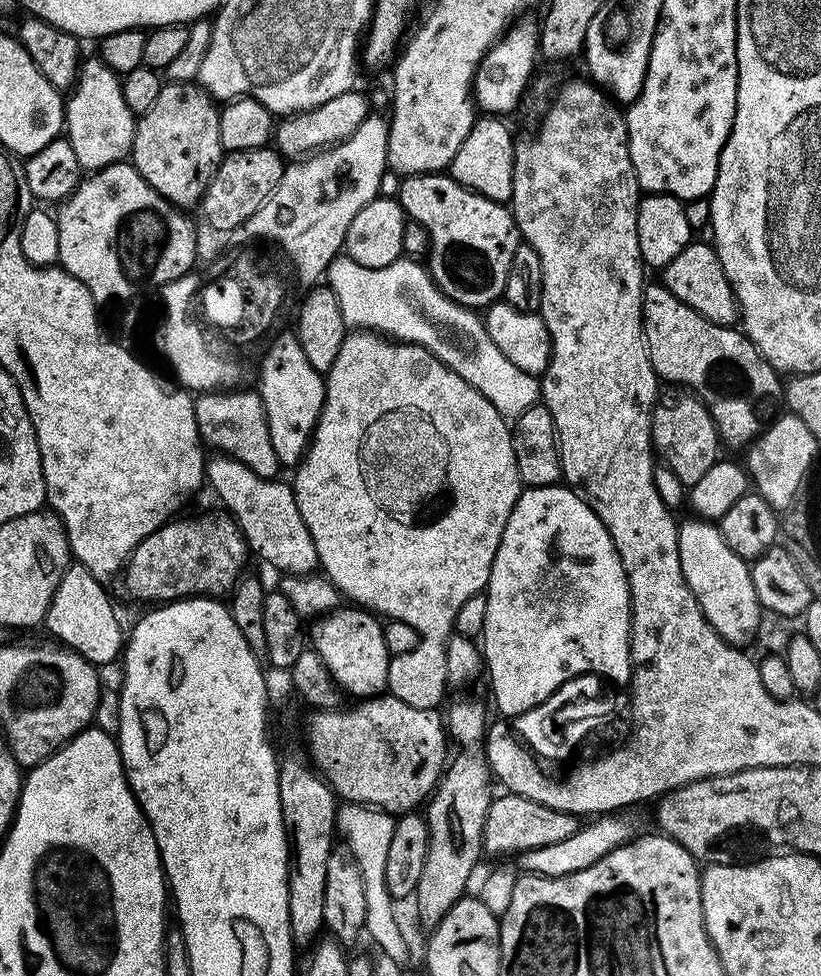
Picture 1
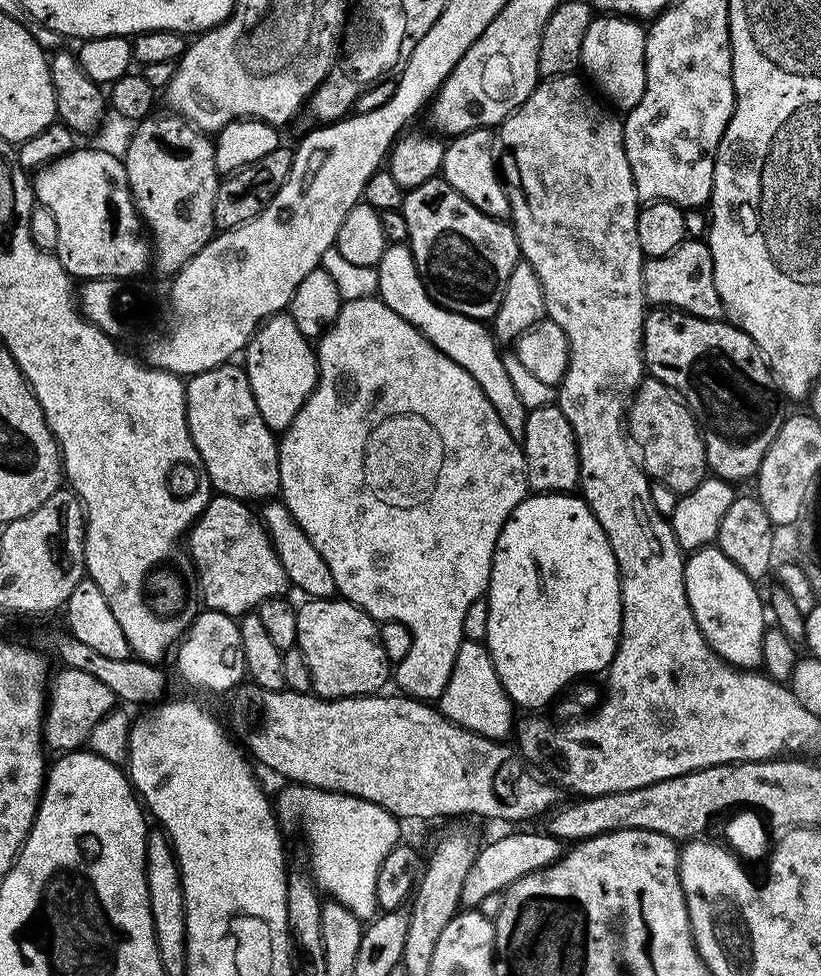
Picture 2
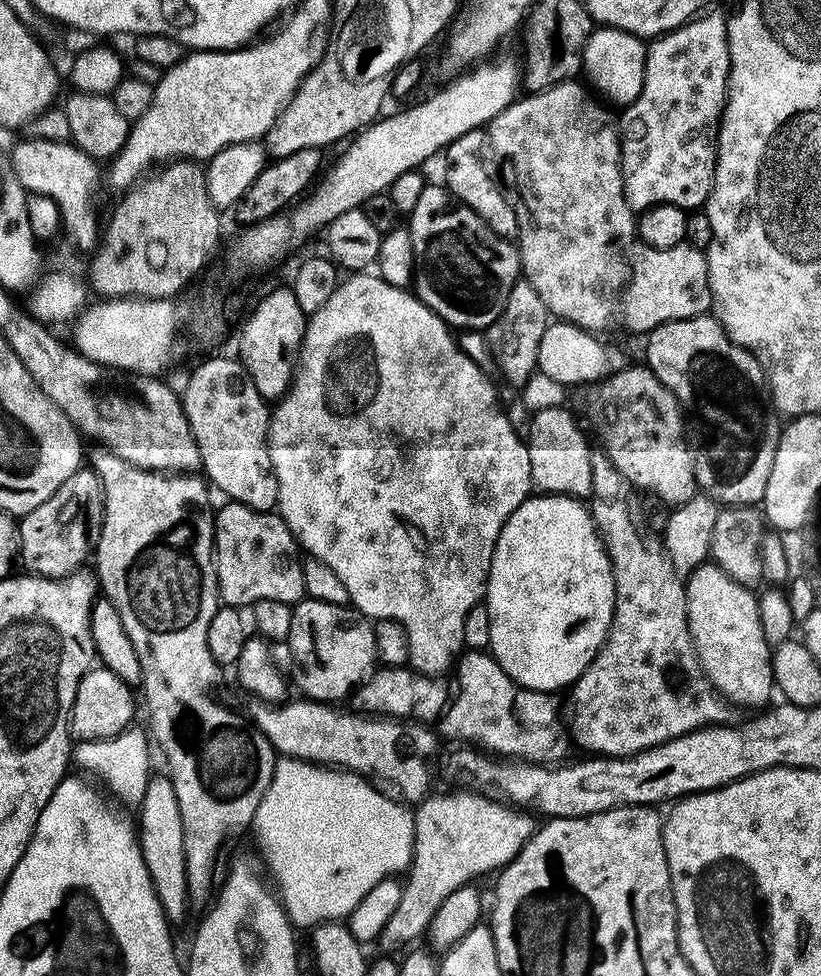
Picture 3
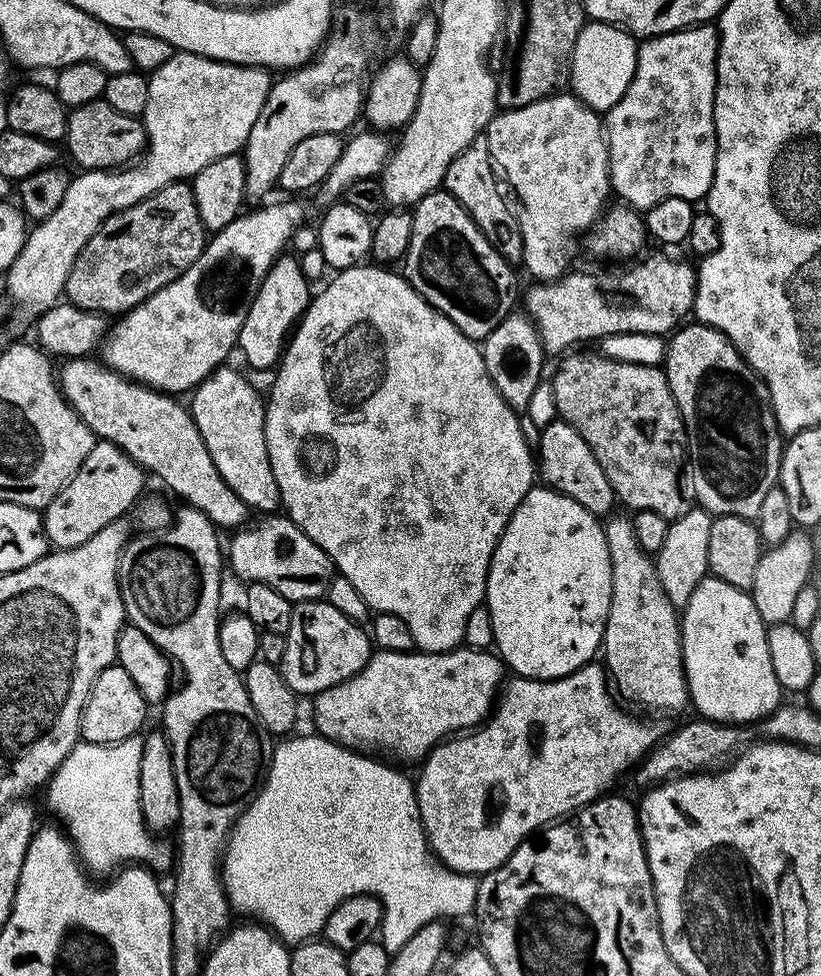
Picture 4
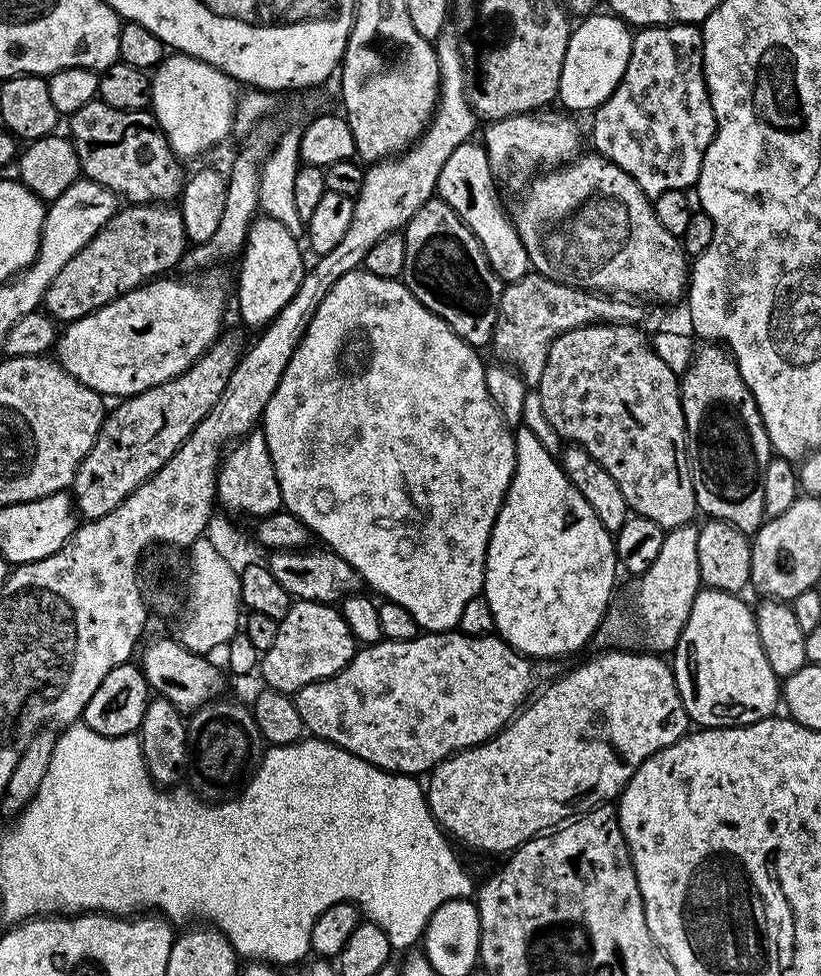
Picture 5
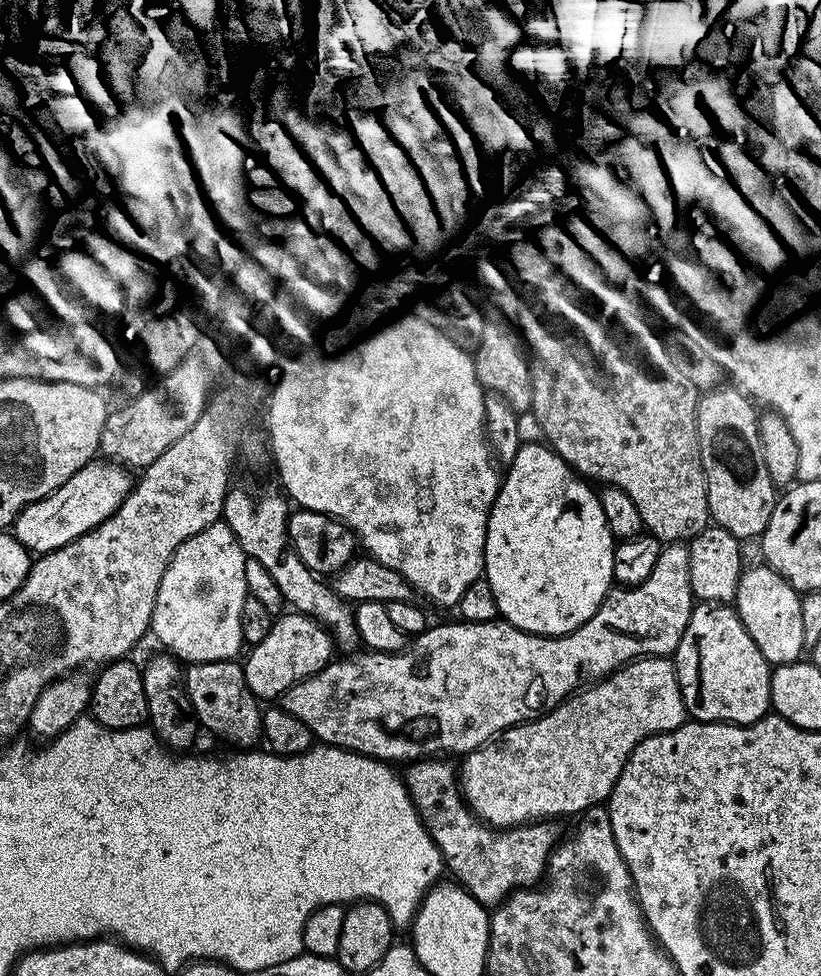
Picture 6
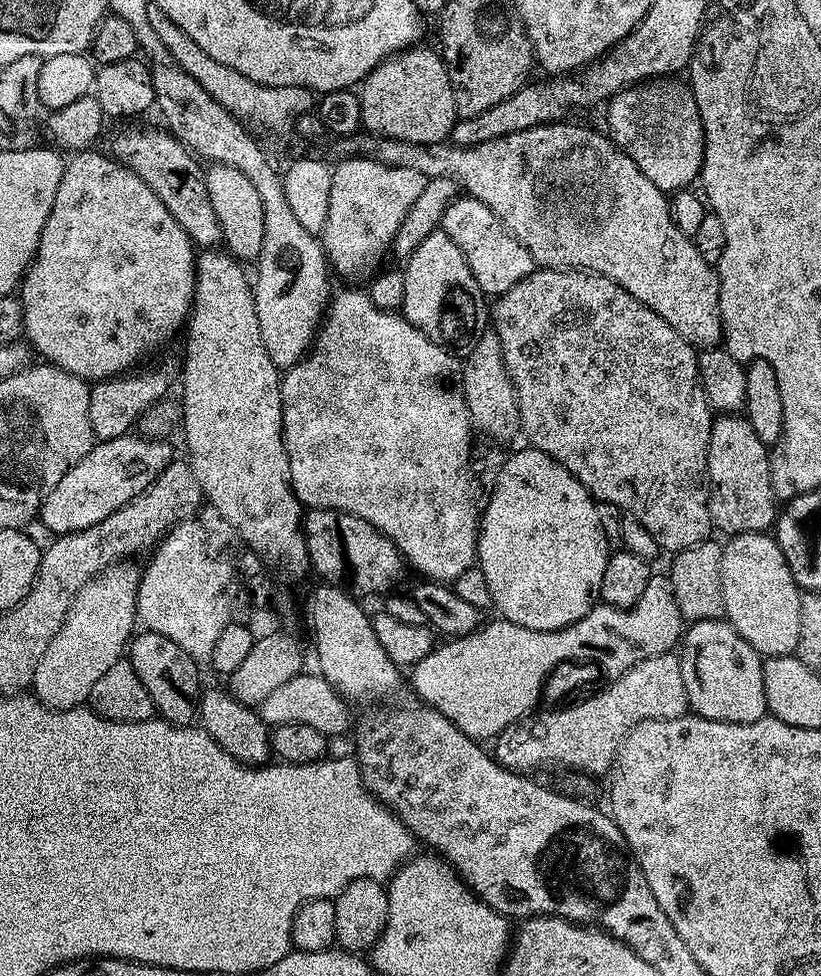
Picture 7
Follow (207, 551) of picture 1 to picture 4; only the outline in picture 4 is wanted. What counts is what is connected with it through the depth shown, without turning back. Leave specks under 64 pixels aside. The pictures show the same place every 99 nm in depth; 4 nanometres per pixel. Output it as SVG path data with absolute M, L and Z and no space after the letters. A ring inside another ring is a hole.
M268 514L260 521L239 529L232 541L226 544L226 564L238 579L248 584L265 584L278 590L282 598L299 602L321 599L334 578L332 559L284 514Z

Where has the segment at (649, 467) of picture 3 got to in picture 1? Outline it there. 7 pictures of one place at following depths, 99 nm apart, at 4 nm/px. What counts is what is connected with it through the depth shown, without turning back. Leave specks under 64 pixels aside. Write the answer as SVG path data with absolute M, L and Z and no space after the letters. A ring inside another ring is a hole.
M672 390L669 396L659 397L653 411L652 447L655 455L667 468L673 471L685 486L690 486L698 482L698 478L702 478L702 474L706 474L710 466L716 464L721 455L722 441L706 405L687 391Z

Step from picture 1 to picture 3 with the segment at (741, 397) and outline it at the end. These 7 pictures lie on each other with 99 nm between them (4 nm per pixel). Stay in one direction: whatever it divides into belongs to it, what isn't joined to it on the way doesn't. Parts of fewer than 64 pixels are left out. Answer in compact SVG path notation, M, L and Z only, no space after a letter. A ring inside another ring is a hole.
M711 314L658 326L647 333L646 366L676 395L690 429L692 465L697 489L720 506L756 506L766 494L774 454L778 450L782 417L772 402L772 390L764 368L752 352L734 343L720 321Z

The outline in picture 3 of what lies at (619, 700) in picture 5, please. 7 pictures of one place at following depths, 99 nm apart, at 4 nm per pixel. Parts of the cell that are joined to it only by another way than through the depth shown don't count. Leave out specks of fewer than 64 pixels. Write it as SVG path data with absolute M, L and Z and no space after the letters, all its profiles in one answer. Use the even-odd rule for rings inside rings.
M484 650L465 651L459 657L459 668L460 685L454 688L454 695L438 724L438 732L443 739L445 736L448 740L469 740L472 743L469 745L485 753L495 754L500 758L519 758L525 762L545 766L565 759L564 751L570 748L570 744L565 737L565 741L560 737L562 712L560 716L560 708L556 705L557 697L553 693L530 690L523 688L521 684L515 684L506 674L506 670L498 666L496 659ZM467 790L468 792L440 792L435 796L435 794L429 794L424 797L423 800L419 801L415 805L414 815L412 821L414 822L414 830L416 831L416 839L412 845L412 862L410 867L407 869L406 877L403 881L404 889L402 890L402 902L398 902L398 910L394 910L394 915L390 917L390 922L386 922L386 926L380 934L380 939L378 941L379 947L382 946L384 950L392 950L388 948L396 948L399 944L404 944L407 940L416 940L425 935L428 931L428 923L434 918L435 912L438 910L439 906L442 904L443 900L450 897L450 894L454 893L460 887L464 885L471 885L476 882L479 876L484 876L487 872L495 873L497 870L504 867L504 865L510 863L516 853L522 850L522 846L526 843L529 836L532 835L534 831L534 823L532 824L533 817L529 815L527 811L517 810L491 796L483 795L475 790Z

